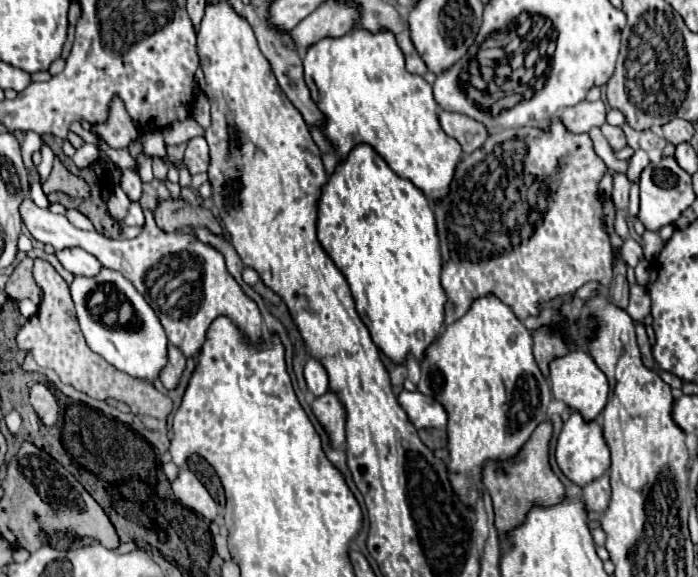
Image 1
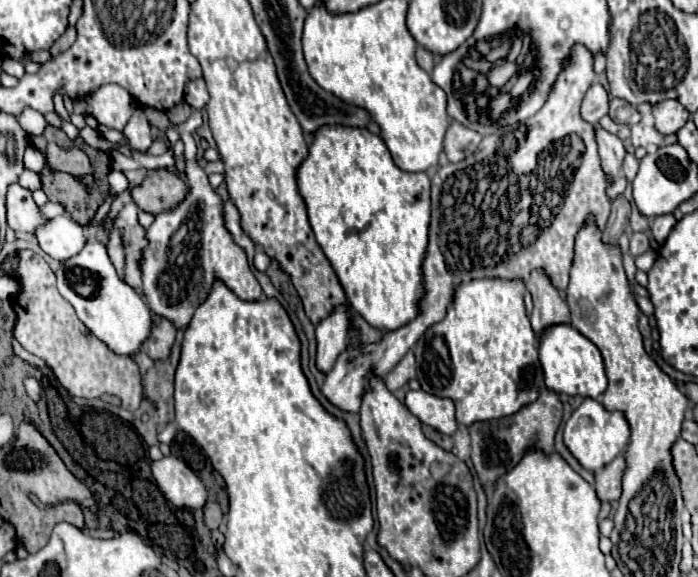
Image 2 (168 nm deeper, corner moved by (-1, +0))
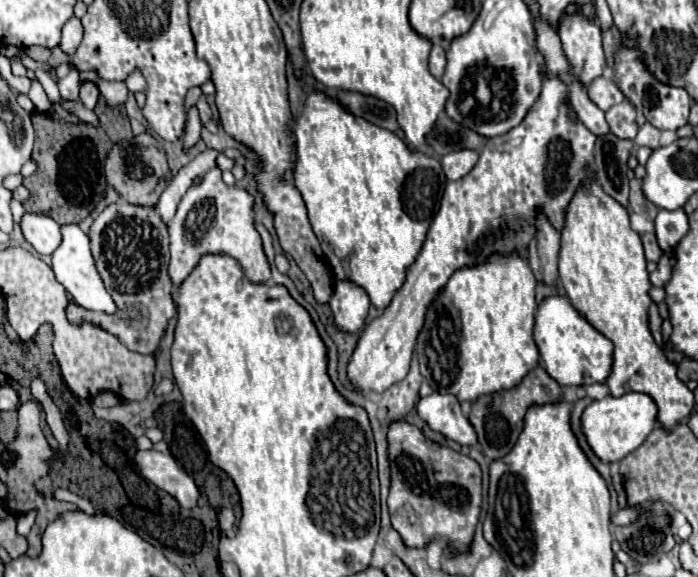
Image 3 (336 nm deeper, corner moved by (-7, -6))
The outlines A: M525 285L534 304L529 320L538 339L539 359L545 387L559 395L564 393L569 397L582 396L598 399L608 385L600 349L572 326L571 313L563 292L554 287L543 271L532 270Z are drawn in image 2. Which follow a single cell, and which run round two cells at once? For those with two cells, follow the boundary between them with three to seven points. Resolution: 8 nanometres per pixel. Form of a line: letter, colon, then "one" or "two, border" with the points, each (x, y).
A: two, border (570, 323), (552, 323), (537, 335)

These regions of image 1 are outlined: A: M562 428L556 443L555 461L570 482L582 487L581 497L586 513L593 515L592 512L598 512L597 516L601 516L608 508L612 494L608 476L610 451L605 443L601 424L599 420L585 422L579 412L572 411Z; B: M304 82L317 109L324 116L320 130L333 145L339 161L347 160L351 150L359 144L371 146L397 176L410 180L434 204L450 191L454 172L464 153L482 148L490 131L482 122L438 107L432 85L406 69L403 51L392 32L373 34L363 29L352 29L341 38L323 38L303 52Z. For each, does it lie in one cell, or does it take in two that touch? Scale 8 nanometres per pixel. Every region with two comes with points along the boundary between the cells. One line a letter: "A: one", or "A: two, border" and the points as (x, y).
A: two, border (607, 473), (603, 473), (582, 487)
B: two, border (439, 108), (437, 110), (437, 119), (440, 127), (460, 145), (464, 152)

